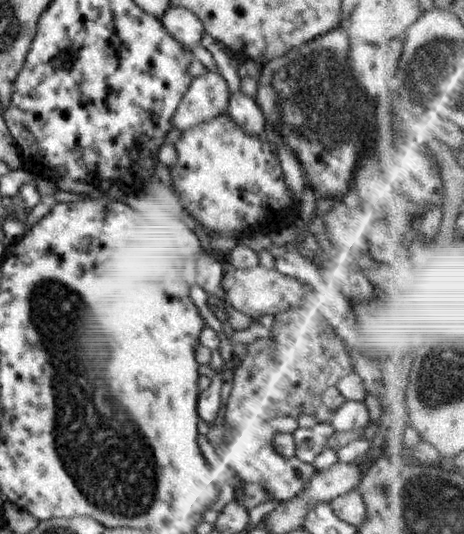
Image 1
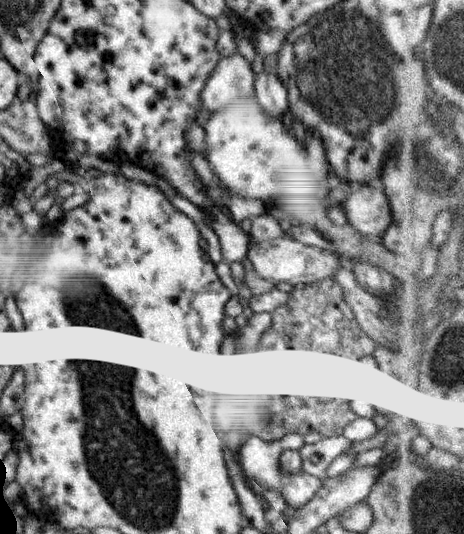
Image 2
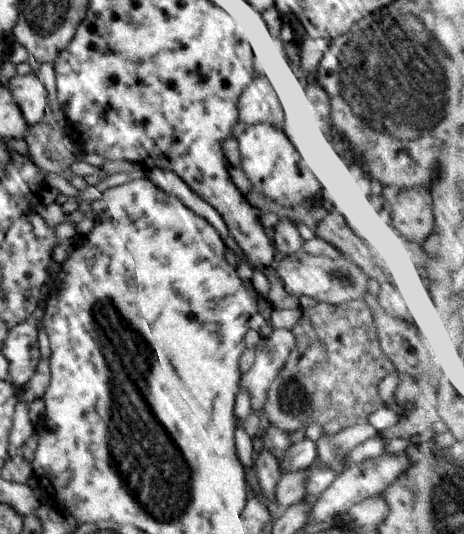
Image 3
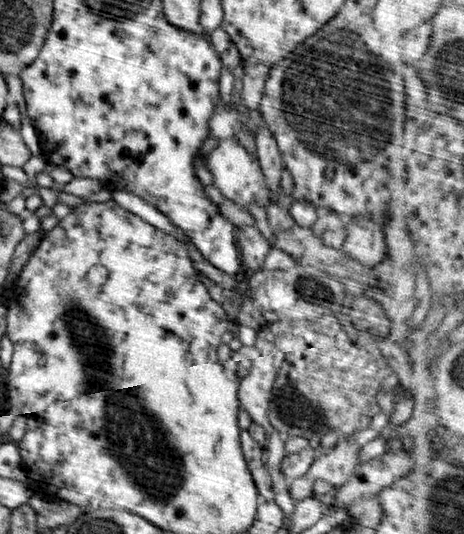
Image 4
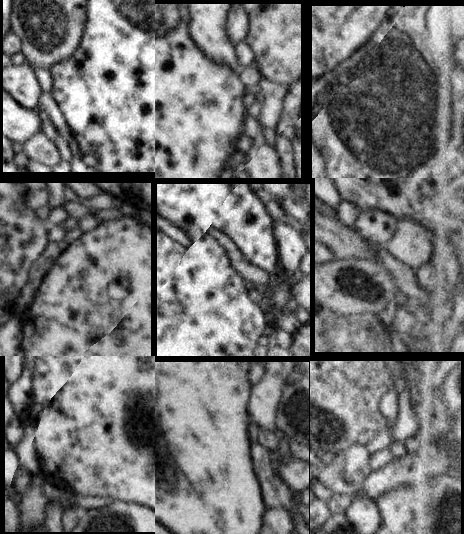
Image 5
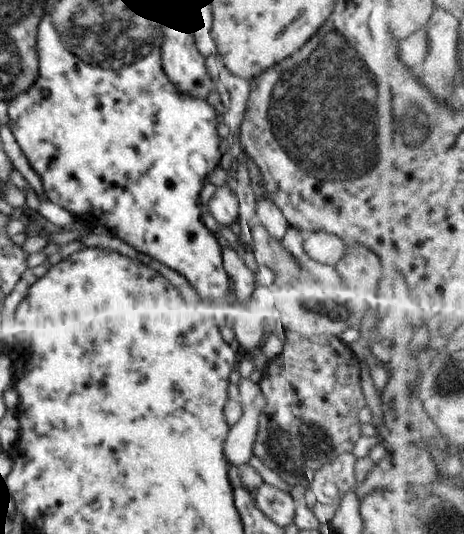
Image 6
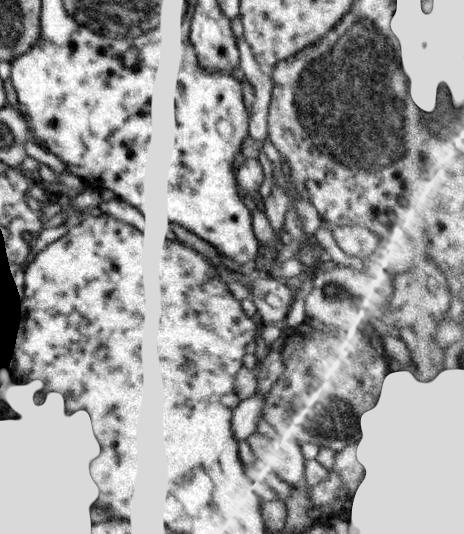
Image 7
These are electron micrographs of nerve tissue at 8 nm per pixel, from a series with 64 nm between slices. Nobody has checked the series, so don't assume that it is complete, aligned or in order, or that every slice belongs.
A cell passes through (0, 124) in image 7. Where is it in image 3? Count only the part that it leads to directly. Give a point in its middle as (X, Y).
(1, 116)

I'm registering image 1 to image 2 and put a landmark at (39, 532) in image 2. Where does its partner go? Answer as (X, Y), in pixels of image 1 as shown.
(14, 524)

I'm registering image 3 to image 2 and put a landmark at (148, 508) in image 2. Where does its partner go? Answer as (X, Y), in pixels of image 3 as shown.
(163, 502)

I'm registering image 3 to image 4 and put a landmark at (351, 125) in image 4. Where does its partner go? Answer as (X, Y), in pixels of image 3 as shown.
(406, 103)

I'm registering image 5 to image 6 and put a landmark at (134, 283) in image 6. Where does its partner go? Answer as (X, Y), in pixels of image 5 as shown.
(167, 262)

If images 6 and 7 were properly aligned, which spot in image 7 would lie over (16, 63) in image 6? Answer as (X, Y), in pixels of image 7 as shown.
(19, 26)

